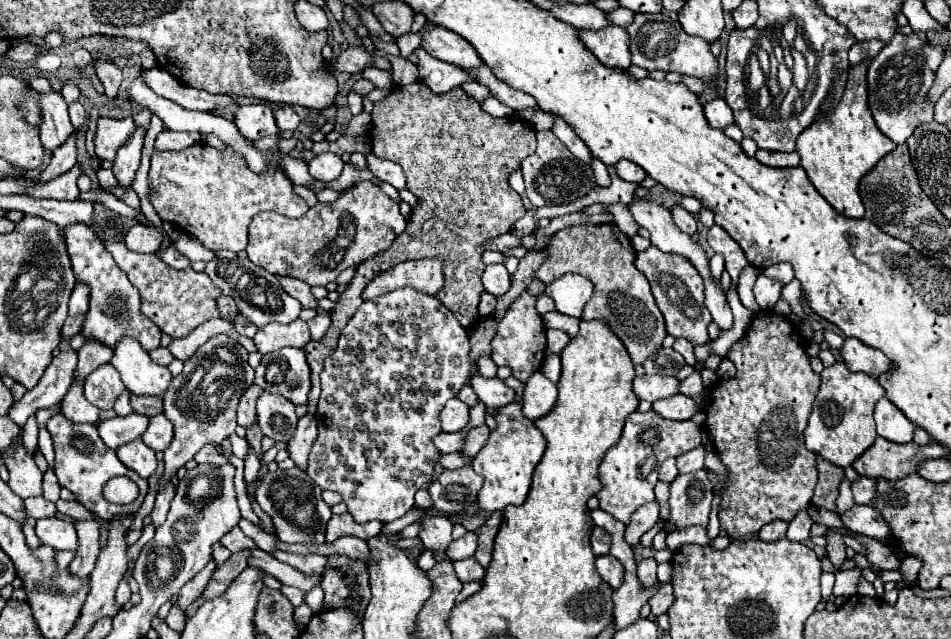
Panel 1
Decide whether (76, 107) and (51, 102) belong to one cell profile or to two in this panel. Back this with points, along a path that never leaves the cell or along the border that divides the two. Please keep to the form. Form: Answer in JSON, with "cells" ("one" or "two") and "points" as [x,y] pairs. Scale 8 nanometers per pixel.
{"cells":"two","points":[[68,105],[69,118],[71,124],[74,126],[74,129]]}

